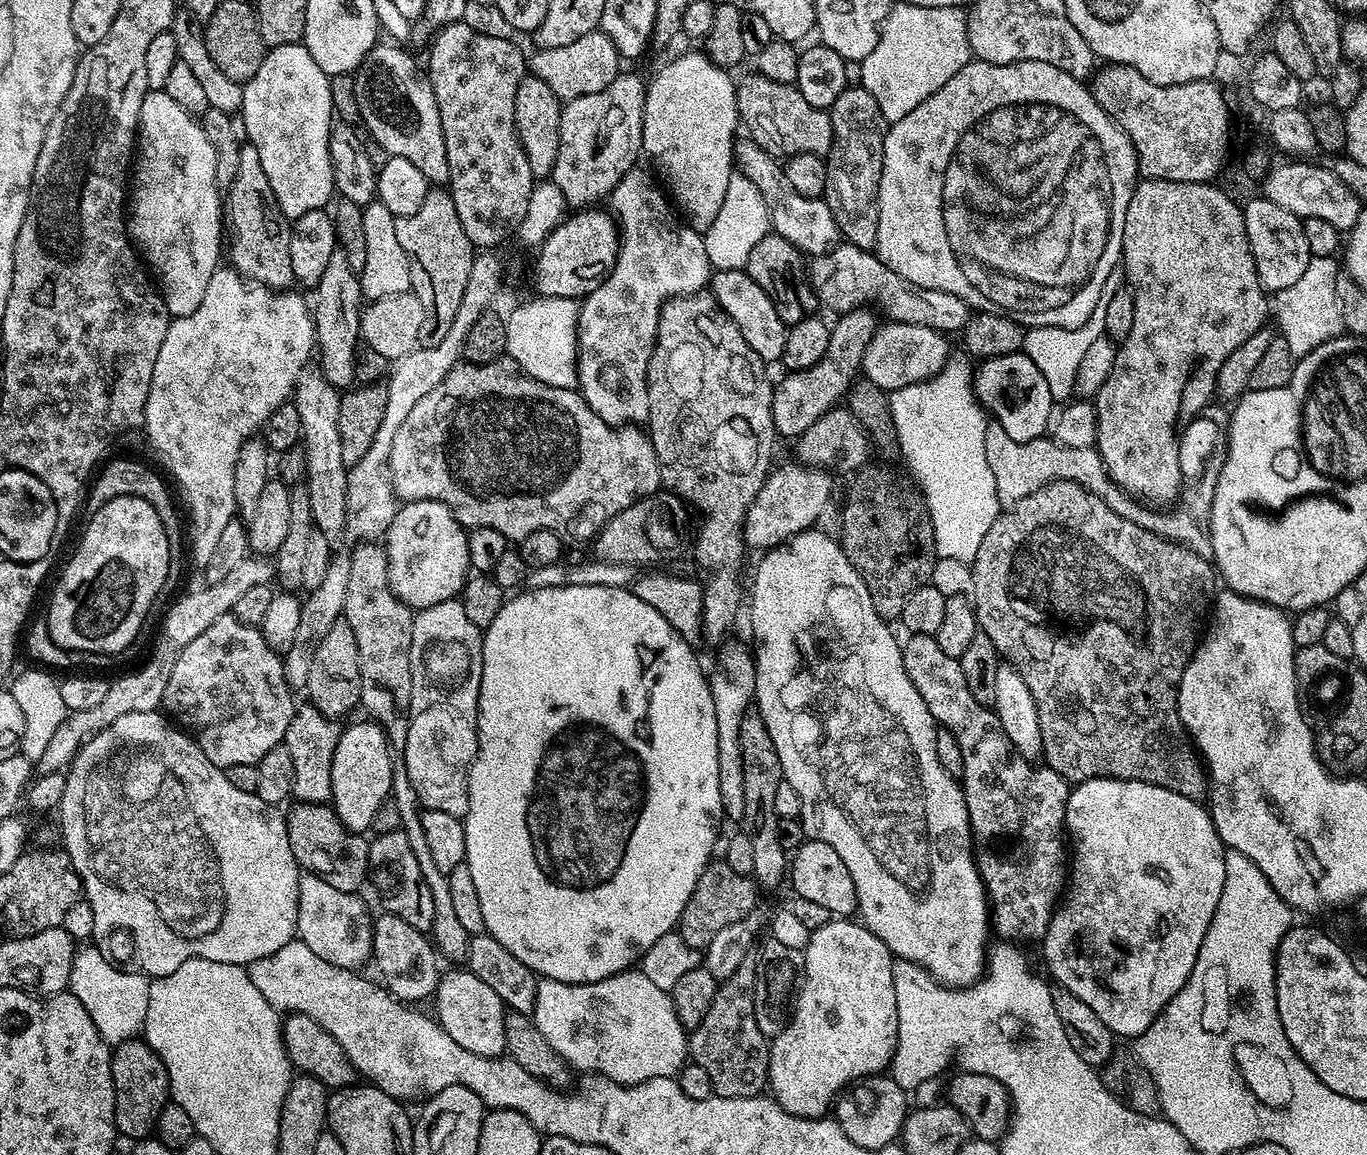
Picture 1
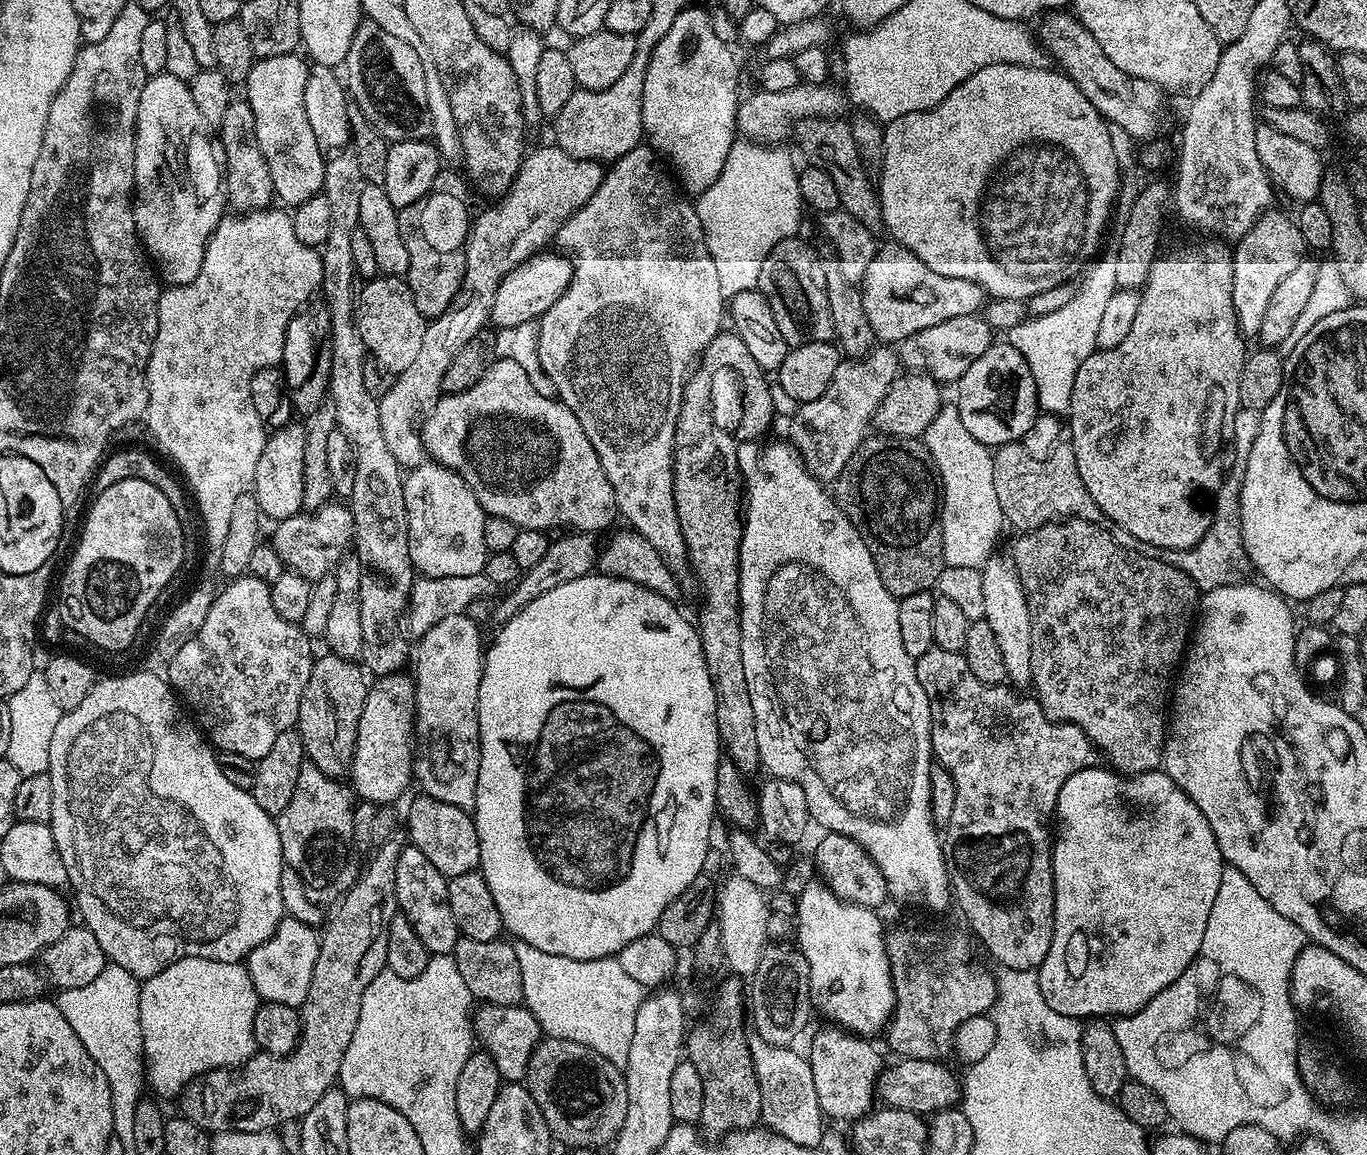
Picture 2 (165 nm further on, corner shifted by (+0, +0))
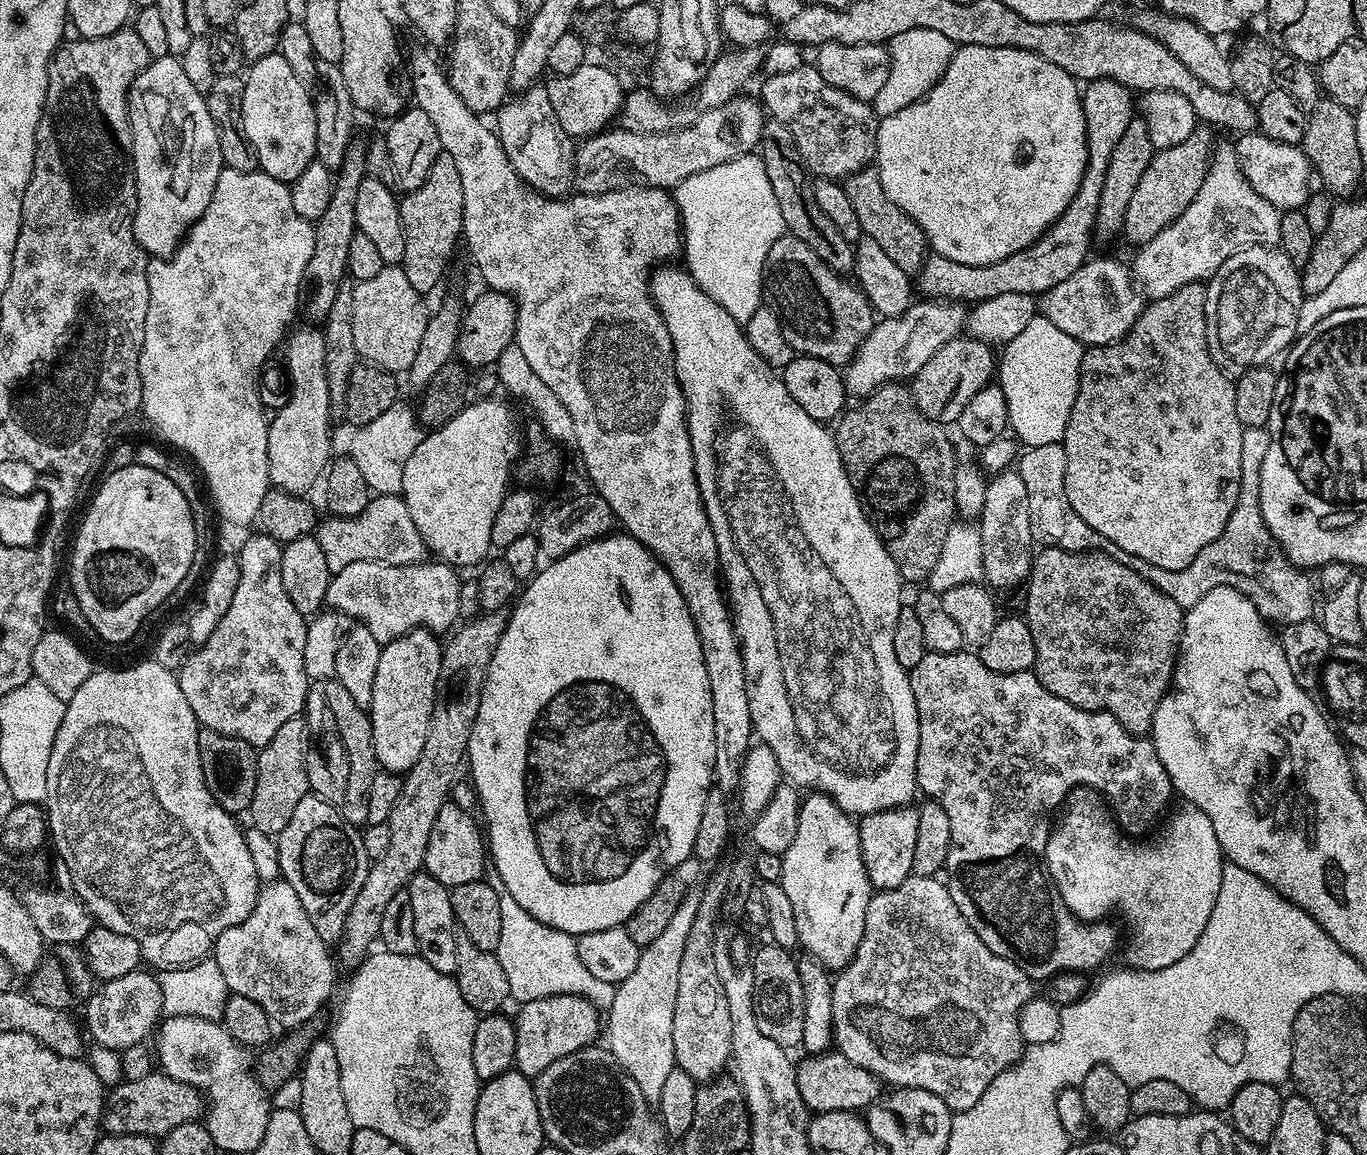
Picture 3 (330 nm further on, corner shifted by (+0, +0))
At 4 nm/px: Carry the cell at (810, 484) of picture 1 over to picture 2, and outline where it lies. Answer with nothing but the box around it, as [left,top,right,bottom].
[787,346,901,482]

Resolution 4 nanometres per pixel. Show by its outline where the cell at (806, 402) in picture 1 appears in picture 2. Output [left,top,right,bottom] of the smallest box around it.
[858,243,986,346]

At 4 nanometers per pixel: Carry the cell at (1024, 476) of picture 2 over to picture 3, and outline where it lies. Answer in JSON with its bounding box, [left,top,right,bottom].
[1018,428,1314,625]

